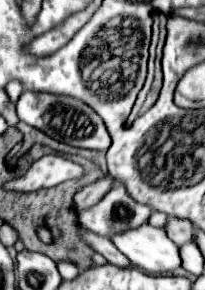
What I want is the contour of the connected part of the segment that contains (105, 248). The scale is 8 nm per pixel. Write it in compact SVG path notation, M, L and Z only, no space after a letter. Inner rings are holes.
M80 228L80 232L82 232L82 238L84 238L96 252L100 252L110 264L120 266L120 268L128 268L128 266L130 266L130 260L128 260L108 238L96 236L96 234L92 234L92 232L84 230L84 228Z

